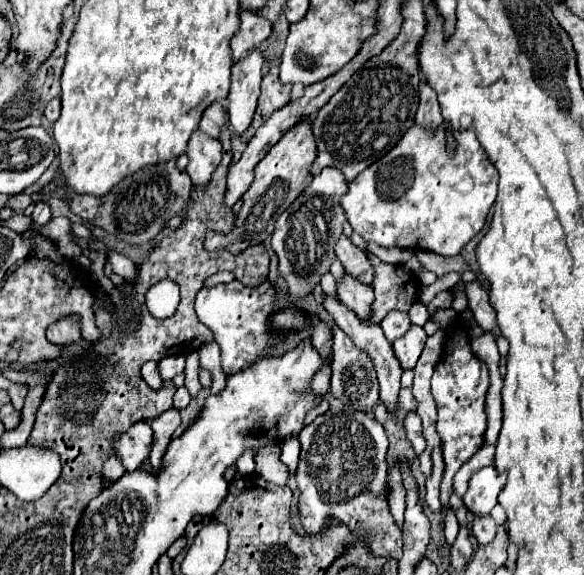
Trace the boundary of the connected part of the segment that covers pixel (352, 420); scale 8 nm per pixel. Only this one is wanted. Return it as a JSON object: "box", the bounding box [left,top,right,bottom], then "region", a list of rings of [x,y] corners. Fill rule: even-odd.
{"box":[295,411,401,559],"region":[[[327,411],[319,415],[315,421],[305,425],[299,433],[301,455],[299,467],[295,473],[297,487],[301,491],[297,513],[305,535],[317,535],[325,531],[331,519],[347,525],[357,537],[367,541],[369,551],[375,557],[401,559],[401,527],[395,523],[387,505],[387,433],[379,421],[369,417],[363,411]]]}

